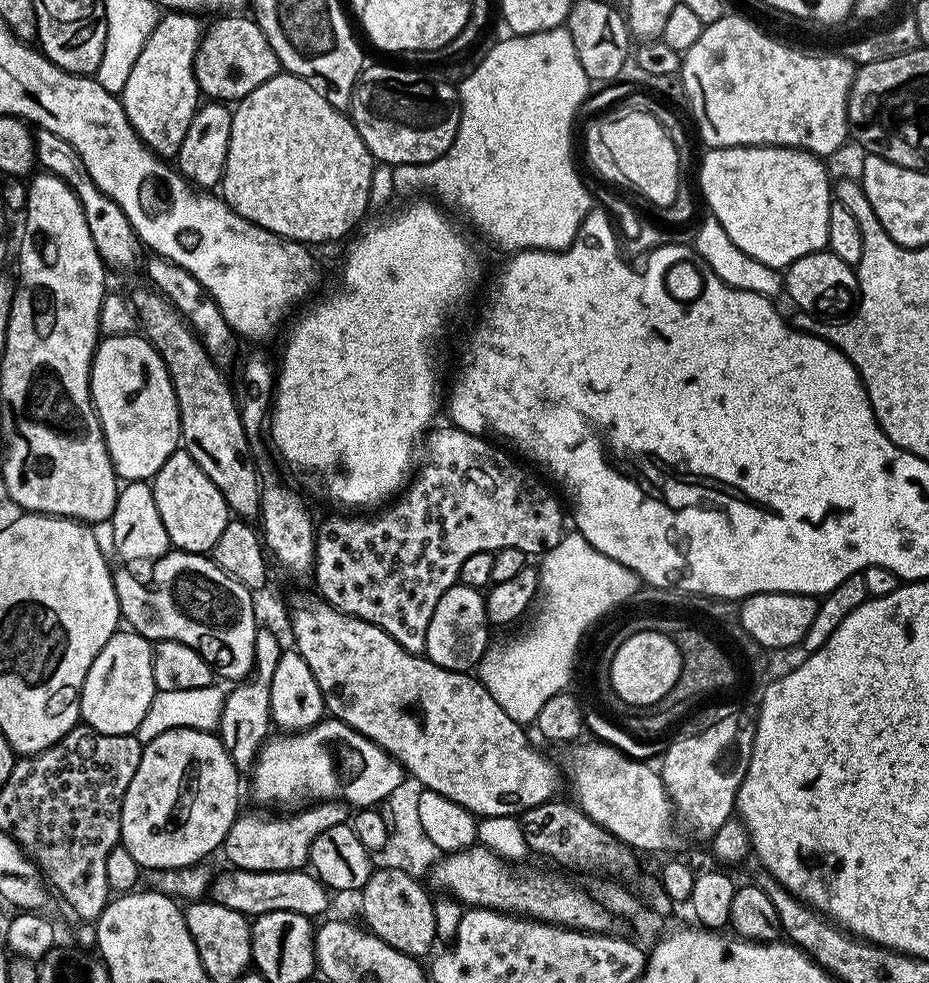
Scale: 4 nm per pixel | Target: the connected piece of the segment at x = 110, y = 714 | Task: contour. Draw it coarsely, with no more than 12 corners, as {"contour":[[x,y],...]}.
{"contour":[[117,630],[80,691],[80,718],[131,736],[158,691],[153,641]]}

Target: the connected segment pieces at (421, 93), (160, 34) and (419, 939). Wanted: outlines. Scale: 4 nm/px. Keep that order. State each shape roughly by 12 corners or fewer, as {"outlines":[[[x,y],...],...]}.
{"outlines":[[[369,63],[350,119],[373,161],[429,164],[458,134],[457,85]],[[161,15],[118,93],[130,126],[175,157],[202,100],[199,15]],[[376,868],[367,931],[407,956],[437,943],[434,900],[411,871]]]}

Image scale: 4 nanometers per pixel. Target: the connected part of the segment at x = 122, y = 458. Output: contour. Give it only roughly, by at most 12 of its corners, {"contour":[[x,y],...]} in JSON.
{"contour":[[140,334],[104,336],[88,389],[117,477],[181,443],[174,386]]}

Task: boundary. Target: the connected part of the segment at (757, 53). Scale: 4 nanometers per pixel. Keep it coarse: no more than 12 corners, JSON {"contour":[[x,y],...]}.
{"contour":[[743,14],[705,24],[678,80],[713,148],[849,139],[857,65]]}

